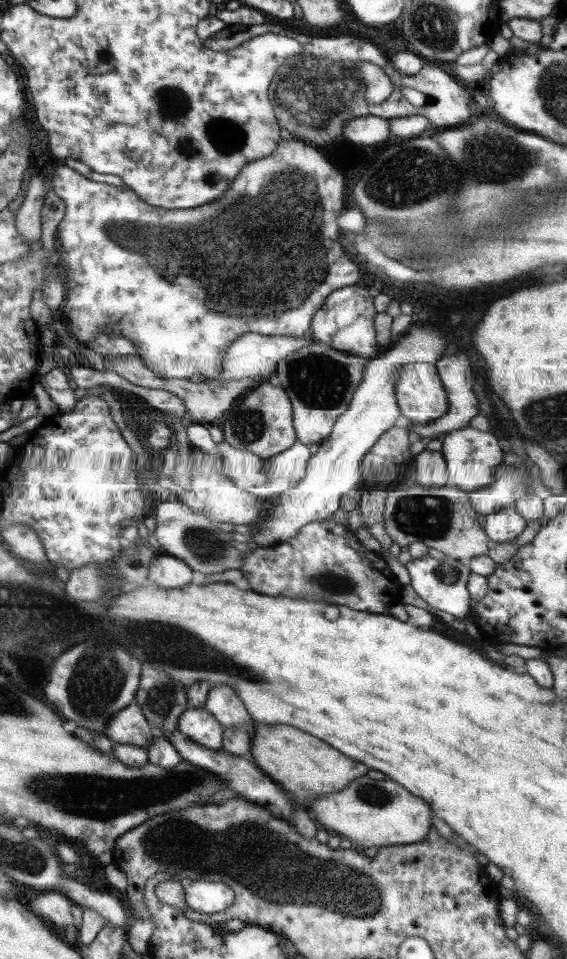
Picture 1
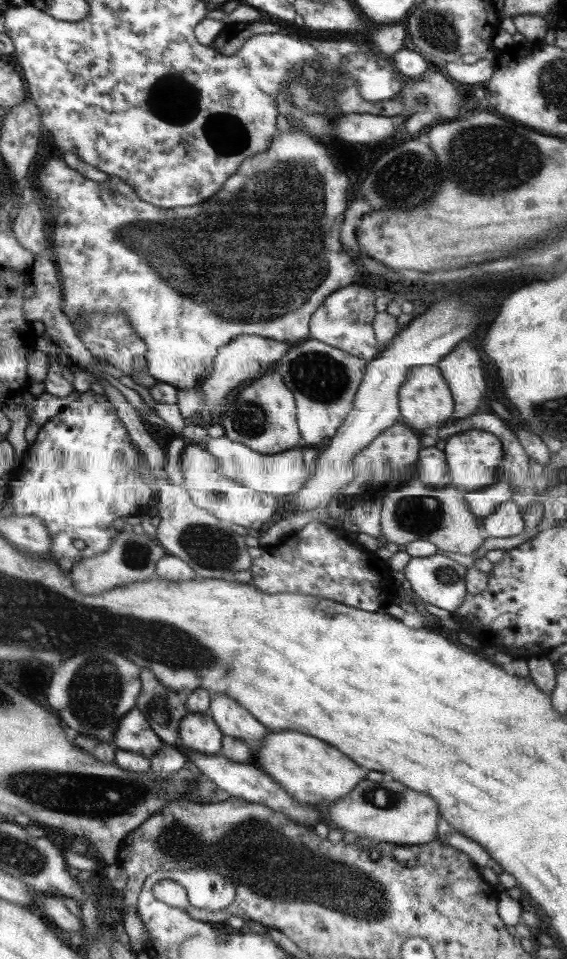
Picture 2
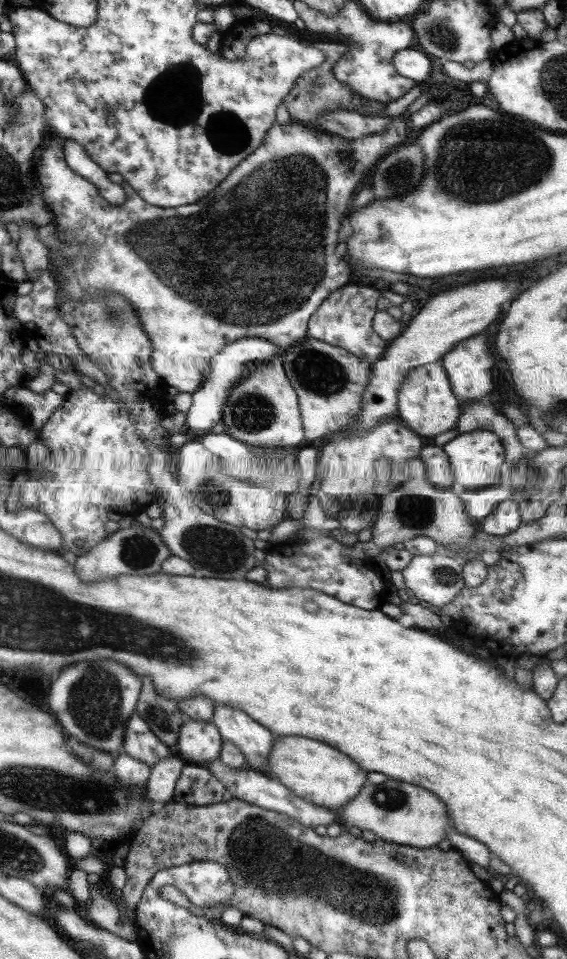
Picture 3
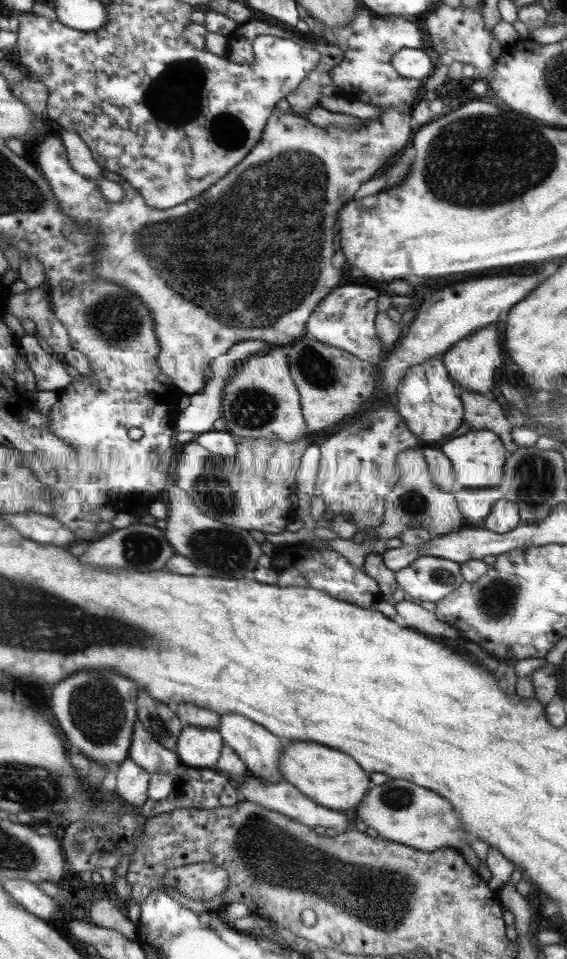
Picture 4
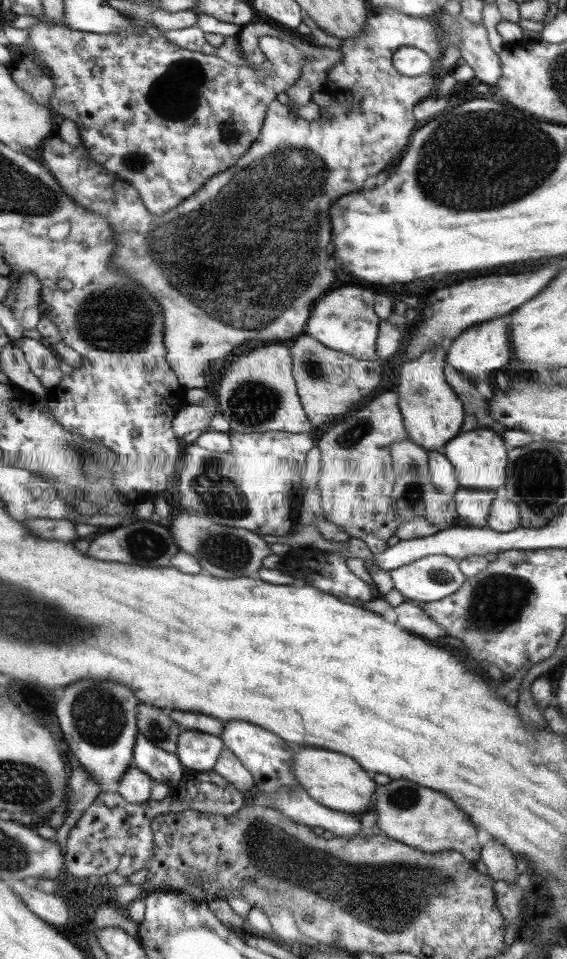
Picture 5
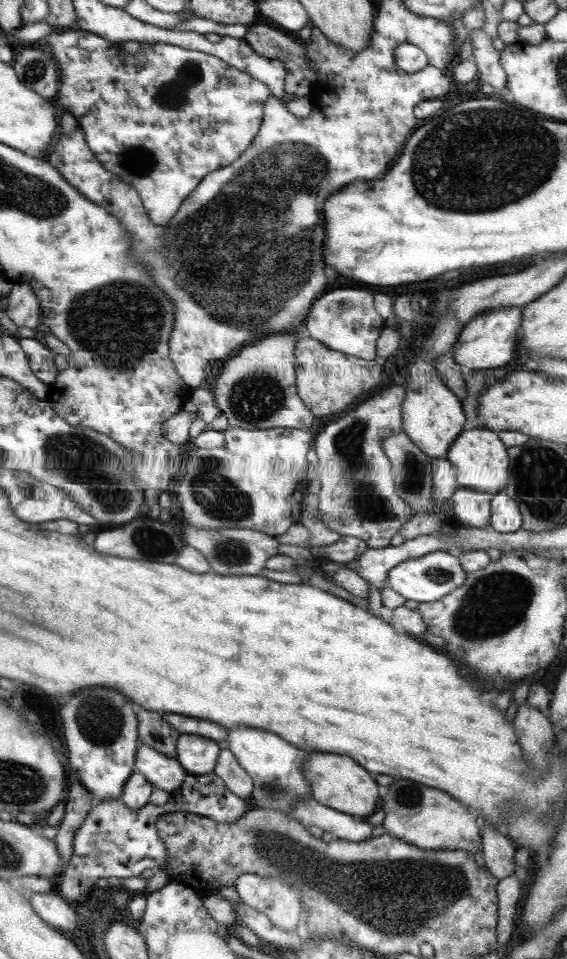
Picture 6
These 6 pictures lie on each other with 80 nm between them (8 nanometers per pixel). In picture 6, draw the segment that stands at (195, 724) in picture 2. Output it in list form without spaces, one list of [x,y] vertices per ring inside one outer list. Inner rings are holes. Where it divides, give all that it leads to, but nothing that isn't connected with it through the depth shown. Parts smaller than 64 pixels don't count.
[[[181,734],[177,740],[177,762],[190,775],[205,775],[215,770],[222,744],[215,740]]]

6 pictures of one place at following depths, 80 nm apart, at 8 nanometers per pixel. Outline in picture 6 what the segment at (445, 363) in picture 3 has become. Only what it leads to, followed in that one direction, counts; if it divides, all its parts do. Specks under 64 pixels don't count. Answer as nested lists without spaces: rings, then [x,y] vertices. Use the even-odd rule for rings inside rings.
[[[523,307],[495,308],[480,316],[473,317],[457,334],[457,341],[452,345],[451,354],[454,362],[463,370],[486,370],[493,368],[499,373],[514,356],[514,344],[520,332],[520,319]]]

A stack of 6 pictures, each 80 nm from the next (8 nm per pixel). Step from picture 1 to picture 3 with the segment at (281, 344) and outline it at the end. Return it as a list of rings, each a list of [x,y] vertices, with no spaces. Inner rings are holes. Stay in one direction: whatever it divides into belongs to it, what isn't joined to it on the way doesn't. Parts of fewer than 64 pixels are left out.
[[[240,338],[240,340],[228,343],[211,360],[208,375],[205,376],[202,386],[192,393],[193,403],[187,412],[184,426],[190,430],[210,430],[212,426],[216,426],[218,422],[221,422],[223,408],[231,389],[249,376],[252,365],[272,360],[282,353],[283,350],[278,345],[268,340],[260,340],[260,338]]]

